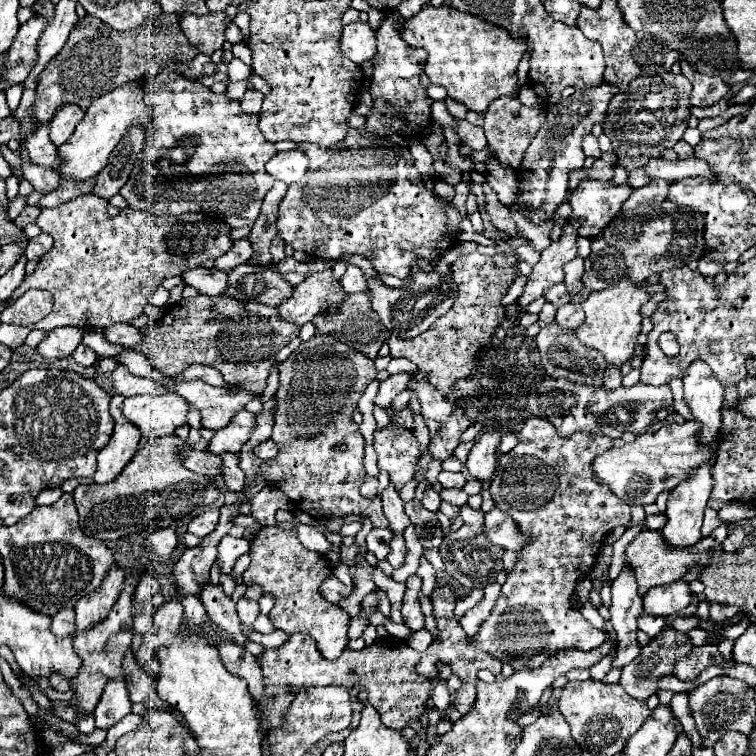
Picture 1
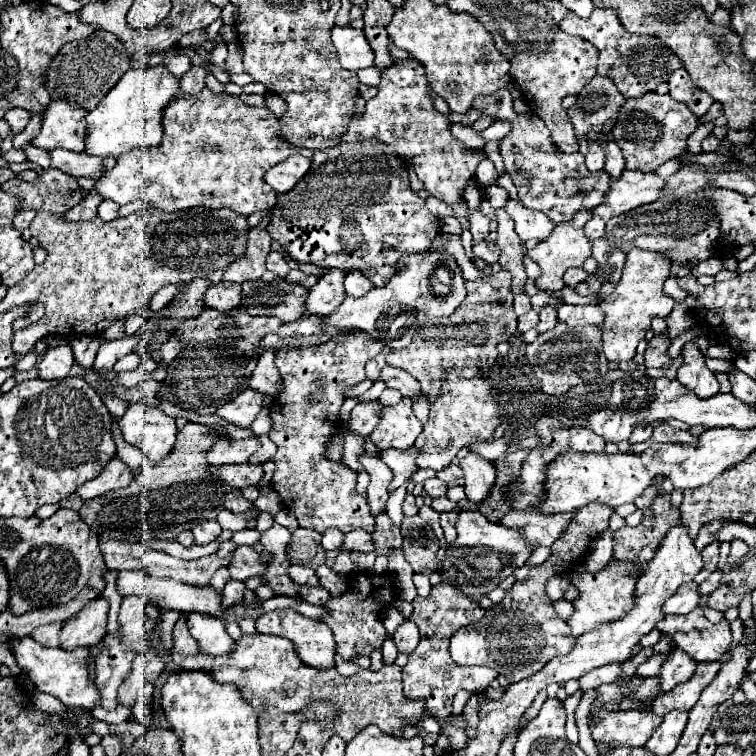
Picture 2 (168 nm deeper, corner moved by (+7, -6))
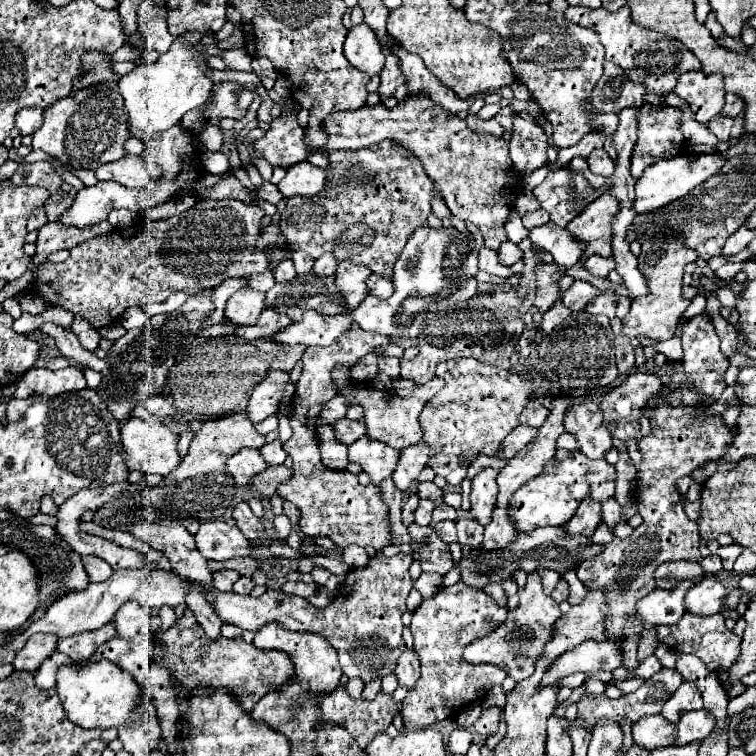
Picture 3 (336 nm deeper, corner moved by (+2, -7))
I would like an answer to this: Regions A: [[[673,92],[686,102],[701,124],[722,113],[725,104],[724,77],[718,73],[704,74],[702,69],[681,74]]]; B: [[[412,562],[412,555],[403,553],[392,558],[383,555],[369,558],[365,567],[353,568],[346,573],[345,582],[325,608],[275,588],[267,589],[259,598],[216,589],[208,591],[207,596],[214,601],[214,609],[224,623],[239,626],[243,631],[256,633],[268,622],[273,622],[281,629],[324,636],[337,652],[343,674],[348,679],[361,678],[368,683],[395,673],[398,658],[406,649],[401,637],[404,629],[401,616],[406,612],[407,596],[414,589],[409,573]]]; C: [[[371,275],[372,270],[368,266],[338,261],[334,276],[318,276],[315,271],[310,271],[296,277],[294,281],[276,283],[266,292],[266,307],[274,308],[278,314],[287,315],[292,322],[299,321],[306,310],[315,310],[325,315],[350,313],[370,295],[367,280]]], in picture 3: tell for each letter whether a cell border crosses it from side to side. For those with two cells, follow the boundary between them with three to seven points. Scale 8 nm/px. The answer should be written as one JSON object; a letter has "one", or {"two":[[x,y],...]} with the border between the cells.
{"A":"one","B":"one","C":{"two":[[335,275],[336,285],[341,292],[345,306],[350,310]]}}

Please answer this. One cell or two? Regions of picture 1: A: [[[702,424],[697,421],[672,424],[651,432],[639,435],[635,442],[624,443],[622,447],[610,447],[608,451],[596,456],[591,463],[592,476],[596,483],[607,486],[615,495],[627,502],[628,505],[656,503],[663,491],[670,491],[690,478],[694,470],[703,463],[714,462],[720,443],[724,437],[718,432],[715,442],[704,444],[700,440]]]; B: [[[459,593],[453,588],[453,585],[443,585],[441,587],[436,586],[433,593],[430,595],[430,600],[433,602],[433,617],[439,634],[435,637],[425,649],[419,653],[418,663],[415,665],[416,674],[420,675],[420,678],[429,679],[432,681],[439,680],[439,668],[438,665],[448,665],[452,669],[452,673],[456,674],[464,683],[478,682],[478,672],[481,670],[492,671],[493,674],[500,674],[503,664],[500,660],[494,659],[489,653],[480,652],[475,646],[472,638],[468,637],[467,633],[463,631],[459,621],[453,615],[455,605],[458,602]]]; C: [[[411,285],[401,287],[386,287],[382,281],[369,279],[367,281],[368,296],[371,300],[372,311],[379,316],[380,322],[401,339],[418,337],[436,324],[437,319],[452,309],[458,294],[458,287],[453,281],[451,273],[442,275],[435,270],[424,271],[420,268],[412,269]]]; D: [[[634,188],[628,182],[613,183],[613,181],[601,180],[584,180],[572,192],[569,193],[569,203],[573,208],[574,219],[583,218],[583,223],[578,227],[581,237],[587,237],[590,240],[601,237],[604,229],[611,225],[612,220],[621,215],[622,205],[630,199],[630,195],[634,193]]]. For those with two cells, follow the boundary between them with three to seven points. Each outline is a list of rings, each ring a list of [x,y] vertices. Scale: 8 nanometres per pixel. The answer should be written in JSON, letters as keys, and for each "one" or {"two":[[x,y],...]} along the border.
{"A":"one","B":"one","C":"one","D":"one"}

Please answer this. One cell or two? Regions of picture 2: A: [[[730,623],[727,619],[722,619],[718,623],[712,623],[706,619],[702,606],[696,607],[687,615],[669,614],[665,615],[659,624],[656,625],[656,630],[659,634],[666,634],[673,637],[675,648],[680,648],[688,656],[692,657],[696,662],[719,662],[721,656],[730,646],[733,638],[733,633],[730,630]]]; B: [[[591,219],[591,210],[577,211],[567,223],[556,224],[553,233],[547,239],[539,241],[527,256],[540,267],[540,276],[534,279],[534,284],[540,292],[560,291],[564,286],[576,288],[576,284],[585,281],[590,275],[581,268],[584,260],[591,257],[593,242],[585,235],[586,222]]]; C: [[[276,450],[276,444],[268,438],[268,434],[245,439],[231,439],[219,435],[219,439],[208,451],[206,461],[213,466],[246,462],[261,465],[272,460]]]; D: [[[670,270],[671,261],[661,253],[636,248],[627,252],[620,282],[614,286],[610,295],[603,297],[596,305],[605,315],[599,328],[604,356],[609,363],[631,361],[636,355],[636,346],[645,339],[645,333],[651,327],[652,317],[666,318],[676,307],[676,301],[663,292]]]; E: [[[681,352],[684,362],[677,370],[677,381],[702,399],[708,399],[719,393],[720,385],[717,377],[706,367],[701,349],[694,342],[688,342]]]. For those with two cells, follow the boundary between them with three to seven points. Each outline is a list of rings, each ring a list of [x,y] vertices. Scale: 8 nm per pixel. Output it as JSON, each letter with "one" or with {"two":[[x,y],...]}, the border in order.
{"A":"one","B":{"two":[[580,267],[570,267],[563,273],[562,280],[564,285]]},"C":{"two":[[259,436],[260,446],[248,458],[249,461]]},"D":"one","E":"one"}

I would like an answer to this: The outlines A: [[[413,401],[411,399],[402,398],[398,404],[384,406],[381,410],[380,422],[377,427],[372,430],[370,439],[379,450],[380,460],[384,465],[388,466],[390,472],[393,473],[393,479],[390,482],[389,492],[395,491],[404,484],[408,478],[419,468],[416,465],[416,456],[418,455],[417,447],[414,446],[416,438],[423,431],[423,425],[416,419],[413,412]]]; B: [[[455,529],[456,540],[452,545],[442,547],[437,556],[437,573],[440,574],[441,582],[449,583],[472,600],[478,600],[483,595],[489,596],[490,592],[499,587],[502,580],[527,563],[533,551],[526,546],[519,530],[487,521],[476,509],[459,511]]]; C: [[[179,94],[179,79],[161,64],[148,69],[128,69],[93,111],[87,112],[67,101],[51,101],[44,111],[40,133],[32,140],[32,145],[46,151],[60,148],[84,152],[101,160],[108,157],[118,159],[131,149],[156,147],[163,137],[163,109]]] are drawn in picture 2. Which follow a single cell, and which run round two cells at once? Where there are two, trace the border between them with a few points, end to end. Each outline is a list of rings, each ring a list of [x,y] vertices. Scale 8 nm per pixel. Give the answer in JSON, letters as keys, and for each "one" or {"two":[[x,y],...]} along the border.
{"A":{"two":[[413,446],[406,448],[391,447],[379,450]]},"B":"one","C":{"two":[[87,112],[83,116],[84,151]]}}

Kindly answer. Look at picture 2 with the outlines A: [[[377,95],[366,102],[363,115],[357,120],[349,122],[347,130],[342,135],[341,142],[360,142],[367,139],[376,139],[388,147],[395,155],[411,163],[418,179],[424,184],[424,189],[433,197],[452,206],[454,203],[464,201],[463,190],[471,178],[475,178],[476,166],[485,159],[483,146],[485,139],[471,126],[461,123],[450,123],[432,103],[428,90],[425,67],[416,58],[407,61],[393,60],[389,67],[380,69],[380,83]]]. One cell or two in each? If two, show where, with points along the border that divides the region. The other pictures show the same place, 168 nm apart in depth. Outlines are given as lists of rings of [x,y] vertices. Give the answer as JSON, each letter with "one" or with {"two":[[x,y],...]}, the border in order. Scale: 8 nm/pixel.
{"A":{"two":[[451,123],[448,127],[449,131],[459,141],[471,149],[482,148]]}}

